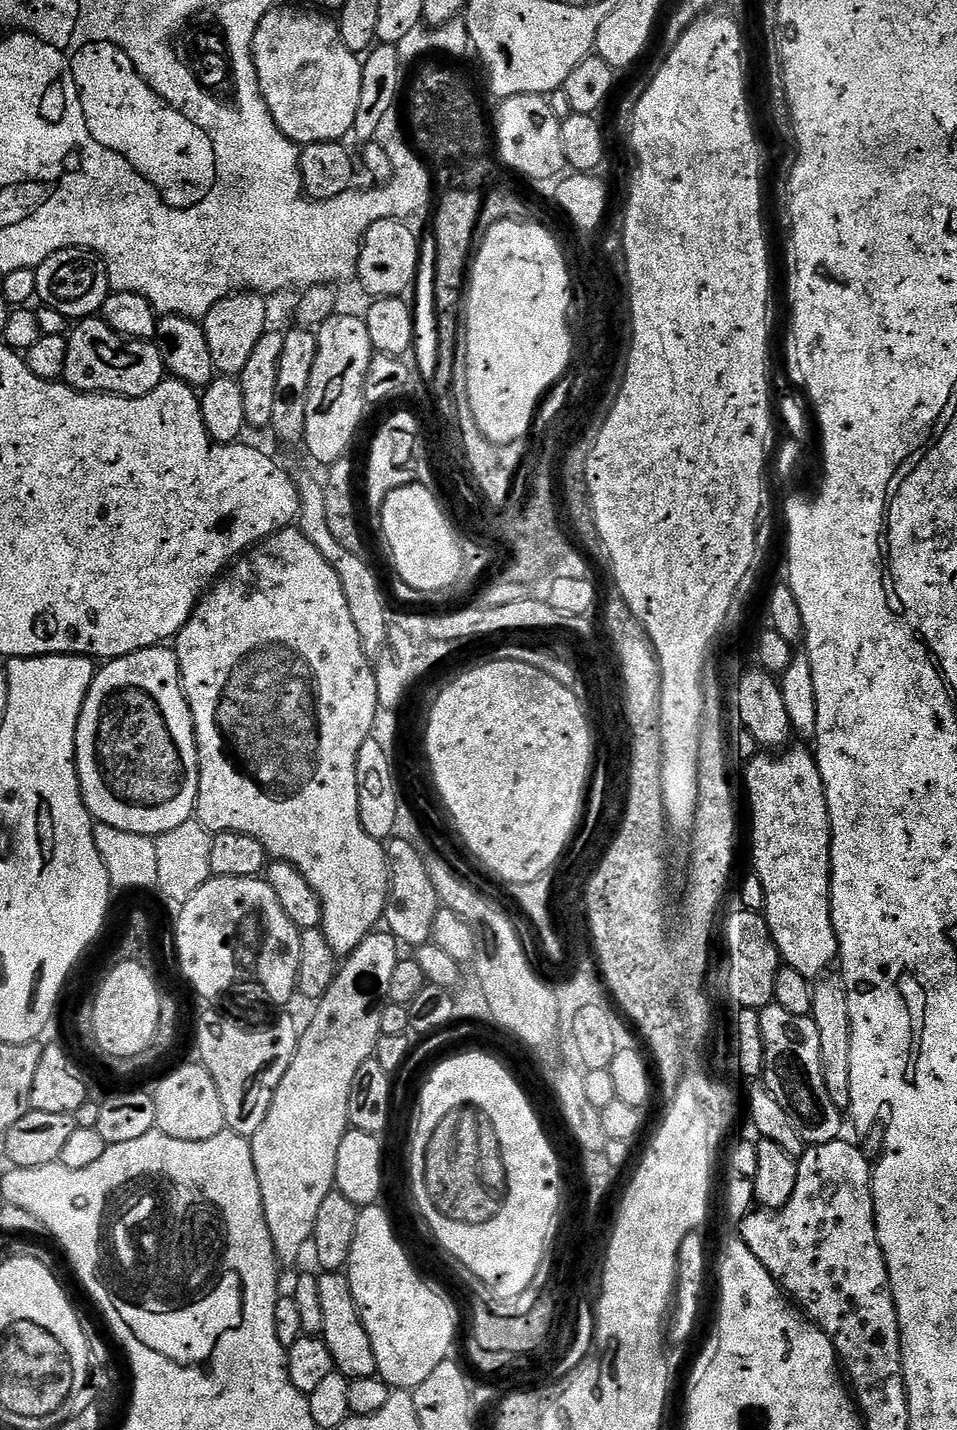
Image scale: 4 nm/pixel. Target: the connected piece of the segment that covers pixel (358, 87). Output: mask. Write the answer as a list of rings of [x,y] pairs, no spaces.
[[[307,7],[271,8],[262,18],[252,43],[252,57],[266,106],[282,134],[298,146],[314,142],[340,142],[347,137],[358,114],[358,98],[362,98],[362,60],[342,42],[340,25],[331,15]]]

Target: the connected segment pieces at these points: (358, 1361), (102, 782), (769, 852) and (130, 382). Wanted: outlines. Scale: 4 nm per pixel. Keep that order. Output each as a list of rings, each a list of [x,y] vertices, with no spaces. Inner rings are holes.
[[[343,1271],[324,1272],[317,1284],[319,1301],[322,1304],[322,1326],[324,1327],[322,1338],[336,1363],[335,1371],[341,1372],[349,1380],[376,1376],[374,1346],[370,1342],[370,1334],[366,1334],[366,1326],[354,1302],[354,1294],[350,1290],[347,1275]]]
[[[168,646],[155,648],[143,648],[132,652],[128,656],[120,656],[116,660],[107,661],[97,671],[92,679],[90,690],[86,694],[86,702],[82,706],[82,714],[78,718],[78,730],[76,731],[76,773],[80,779],[82,798],[88,807],[88,813],[93,821],[114,826],[117,830],[130,830],[130,834],[142,834],[157,838],[167,831],[175,830],[187,820],[193,819],[198,798],[198,782],[200,781],[200,759],[198,758],[198,746],[196,745],[196,731],[192,721],[192,711],[188,700],[184,696],[184,683],[180,677],[180,667],[175,651]]]
[[[785,747],[775,754],[760,754],[748,764],[748,769],[744,772],[744,784],[748,787],[748,804],[752,807],[752,864],[754,874],[762,882],[764,891],[764,911],[763,919],[766,921],[768,933],[776,944],[780,952],[780,959],[787,967],[798,970],[809,982],[816,982],[816,979],[827,970],[828,967],[837,963],[840,955],[840,947],[836,941],[836,931],[832,921],[832,827],[830,826],[830,814],[826,806],[826,790],[822,782],[822,774],[816,765],[816,758],[811,747],[792,748]]]
[[[103,318],[79,321],[67,333],[67,338],[66,370],[62,380],[74,390],[103,392],[110,396],[145,396],[166,378],[164,359],[155,342],[126,340]]]

